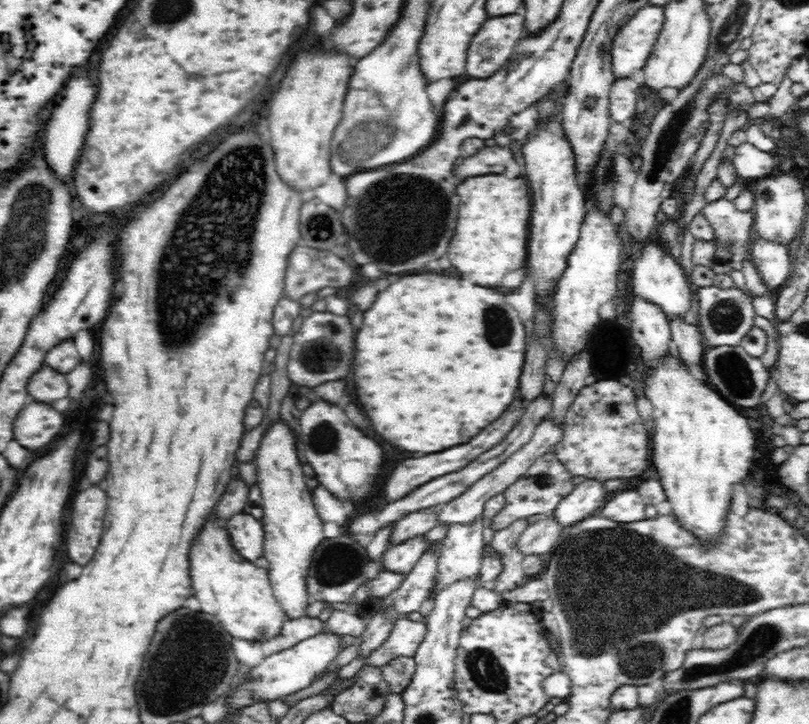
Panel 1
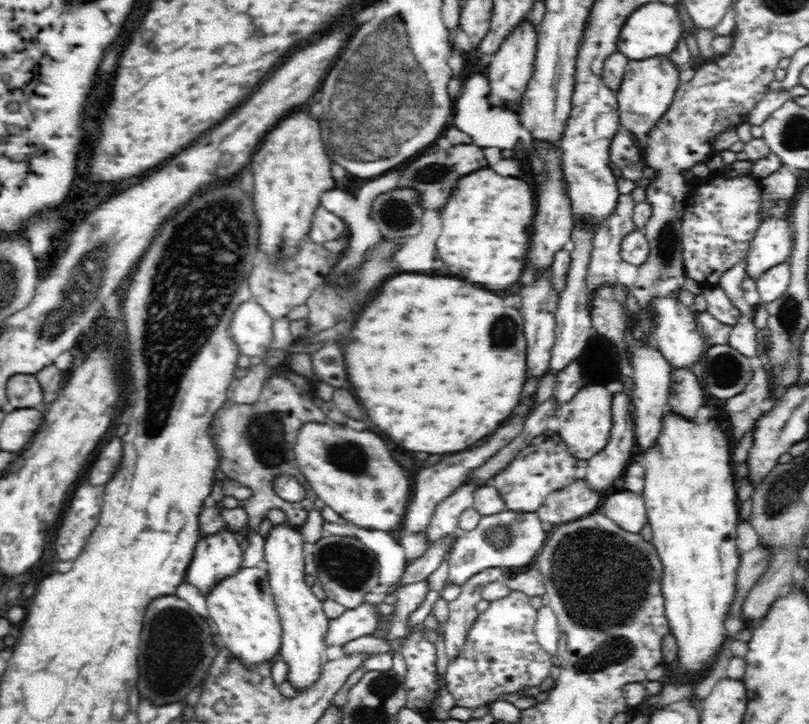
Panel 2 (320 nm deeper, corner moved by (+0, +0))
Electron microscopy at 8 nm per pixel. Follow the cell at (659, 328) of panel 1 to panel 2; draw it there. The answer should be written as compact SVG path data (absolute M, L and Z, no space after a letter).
M642 344L636 346L636 350L632 354L632 367L634 390L629 395L629 399L634 404L635 442L640 448L640 455L643 455L654 447L659 433L662 431L663 418L668 412L667 400L670 394L670 374L673 373L673 368L654 346L642 346Z

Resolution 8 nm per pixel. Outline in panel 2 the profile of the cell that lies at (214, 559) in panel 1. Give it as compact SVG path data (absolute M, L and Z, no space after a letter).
M257 567L241 568L235 575L230 575L217 583L205 597L209 617L217 624L217 637L222 646L226 646L226 649L230 650L230 654L234 658L238 659L246 667L255 667L259 663L274 660L275 655L281 649L282 627L267 570Z

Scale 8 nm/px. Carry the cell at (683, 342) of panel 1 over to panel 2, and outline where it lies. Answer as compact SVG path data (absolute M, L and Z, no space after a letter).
M673 369L670 374L668 411L677 412L684 419L694 419L704 402L704 389L690 369Z

